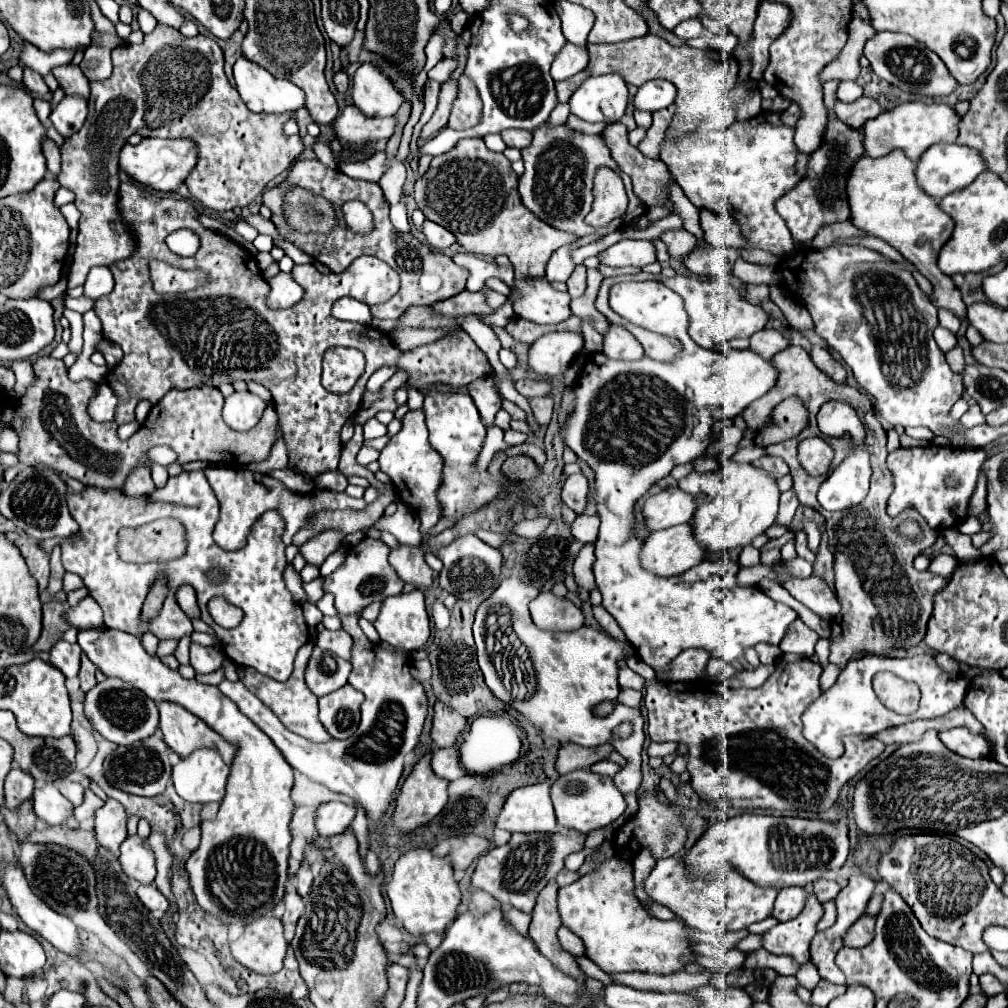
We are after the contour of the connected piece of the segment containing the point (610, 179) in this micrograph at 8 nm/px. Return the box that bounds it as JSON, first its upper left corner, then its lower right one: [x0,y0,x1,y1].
[585,168,627,228]

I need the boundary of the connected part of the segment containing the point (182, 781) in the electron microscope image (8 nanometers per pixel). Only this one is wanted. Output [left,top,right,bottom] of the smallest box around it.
[173,748,229,802]

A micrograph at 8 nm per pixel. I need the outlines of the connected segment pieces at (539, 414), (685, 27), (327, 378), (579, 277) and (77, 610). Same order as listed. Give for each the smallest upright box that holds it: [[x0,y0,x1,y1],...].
[[529,396,553,426],[673,18,707,38],[323,348,365,394],[567,264,587,298],[67,598,103,630]]

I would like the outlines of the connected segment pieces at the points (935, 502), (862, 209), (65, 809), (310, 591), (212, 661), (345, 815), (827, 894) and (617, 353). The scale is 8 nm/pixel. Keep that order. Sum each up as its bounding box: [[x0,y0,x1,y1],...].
[[887,446,987,530],[847,150,965,318],[31,784,73,824],[303,578,323,604],[191,642,225,674],[315,802,357,836],[811,878,841,904],[603,324,643,360]]

